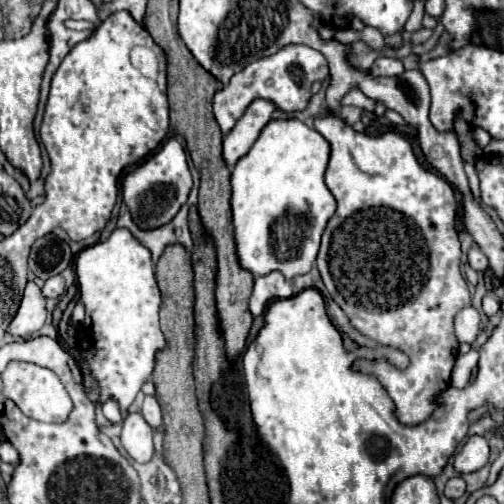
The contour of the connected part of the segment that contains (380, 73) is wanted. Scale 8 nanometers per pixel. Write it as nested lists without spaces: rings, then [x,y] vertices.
[[[379,56],[373,66],[371,66],[371,74],[377,78],[389,78],[389,76],[401,76],[405,72],[401,60],[397,58],[389,58],[389,56]]]

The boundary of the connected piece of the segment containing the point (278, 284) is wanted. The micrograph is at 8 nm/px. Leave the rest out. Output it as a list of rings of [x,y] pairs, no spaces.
[[[271,272],[267,276],[255,278],[255,288],[249,300],[249,310],[253,316],[261,316],[271,302],[285,300],[291,296],[293,296],[291,284],[279,272]]]

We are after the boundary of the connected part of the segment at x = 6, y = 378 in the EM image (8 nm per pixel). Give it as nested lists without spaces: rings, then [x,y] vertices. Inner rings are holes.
[[[13,361],[3,372],[3,390],[5,396],[11,398],[19,410],[29,418],[41,420],[41,422],[65,422],[69,412],[73,410],[71,398],[62,395],[58,398],[58,391],[61,392],[60,386],[56,383],[56,376],[52,371],[27,362]]]

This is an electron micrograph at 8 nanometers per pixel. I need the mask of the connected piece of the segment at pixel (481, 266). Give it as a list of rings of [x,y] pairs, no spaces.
[[[471,246],[471,248],[469,248],[469,252],[467,252],[467,256],[469,256],[469,264],[471,264],[471,268],[473,268],[473,270],[479,270],[479,272],[487,270],[489,260],[485,258],[485,254],[481,252],[481,248],[479,248],[479,246]]]

